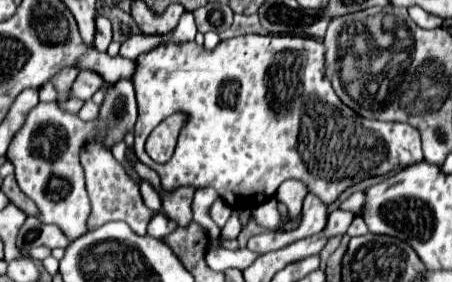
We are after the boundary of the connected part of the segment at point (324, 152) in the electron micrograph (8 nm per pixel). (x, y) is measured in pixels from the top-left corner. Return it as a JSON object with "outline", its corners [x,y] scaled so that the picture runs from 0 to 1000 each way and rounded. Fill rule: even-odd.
{"outline":[[[546,121],[531,131],[513,131],[500,145],[487,145],[469,181],[456,181],[451,167],[438,167],[429,145],[412,152],[403,167],[389,160],[363,160],[350,167],[332,188],[319,188],[301,209],[305,238],[301,259],[292,273],[296,316],[301,316],[301,351],[305,351],[305,429],[301,429],[301,507],[296,507],[296,535],[301,557],[323,578],[327,592],[336,592],[350,621],[354,621],[354,649],[363,677],[385,677],[394,663],[425,663],[425,670],[451,670],[451,663],[473,663],[487,691],[487,706],[496,706],[500,727],[513,734],[513,713],[562,713],[573,720],[580,713],[580,684],[586,688],[586,706],[602,702],[608,691],[615,663],[633,635],[659,635],[677,656],[681,684],[695,684],[699,699],[712,706],[717,727],[735,727],[770,663],[796,649],[801,635],[814,628],[832,628],[832,621],[854,621],[872,599],[889,599],[903,585],[916,585],[925,571],[934,571],[934,528],[929,528],[929,472],[925,457],[916,457],[903,436],[845,436],[845,429],[823,429],[823,422],[805,422],[796,415],[788,394],[779,394],[774,379],[765,379],[748,337],[739,330],[730,287],[717,273],[717,160],[708,138],[695,131],[624,131],[624,124],[580,124]],[[389,394],[407,394],[420,408],[416,443],[403,457],[398,486],[394,486],[394,521],[381,550],[381,564],[363,585],[336,571],[327,557],[327,543],[319,535],[319,507],[323,486],[332,479],[332,465],[372,408],[389,401]]]}

